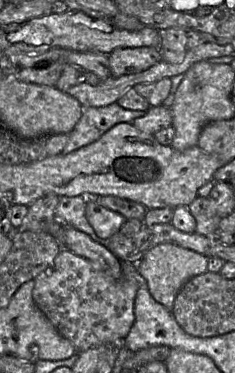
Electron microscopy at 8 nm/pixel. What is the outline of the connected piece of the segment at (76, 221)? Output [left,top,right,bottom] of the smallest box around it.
[55,196,107,247]

